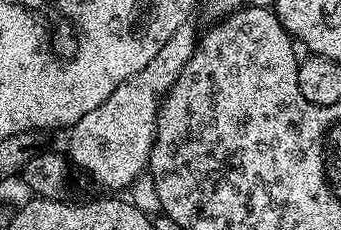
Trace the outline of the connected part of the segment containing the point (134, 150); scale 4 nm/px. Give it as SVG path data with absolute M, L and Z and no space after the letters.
M196 17L183 20L173 36L155 52L155 57L134 76L128 77L94 111L70 127L70 161L85 170L99 185L111 192L128 189L146 171L156 138L157 112L160 101L174 86L183 68L197 49L199 29Z

